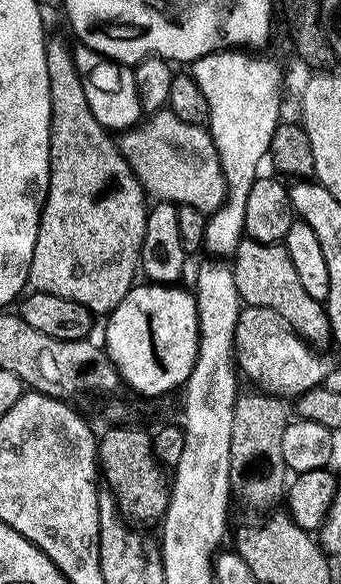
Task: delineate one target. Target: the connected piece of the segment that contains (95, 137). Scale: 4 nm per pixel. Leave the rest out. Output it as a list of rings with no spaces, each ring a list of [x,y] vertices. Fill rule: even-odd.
[[[48,52],[48,79],[52,87],[52,139],[50,140],[50,190],[40,219],[40,235],[30,268],[31,290],[56,295],[88,307],[95,315],[109,315],[128,299],[140,277],[142,248],[148,231],[150,209],[138,176],[124,159],[119,142],[92,115],[73,52]]]

